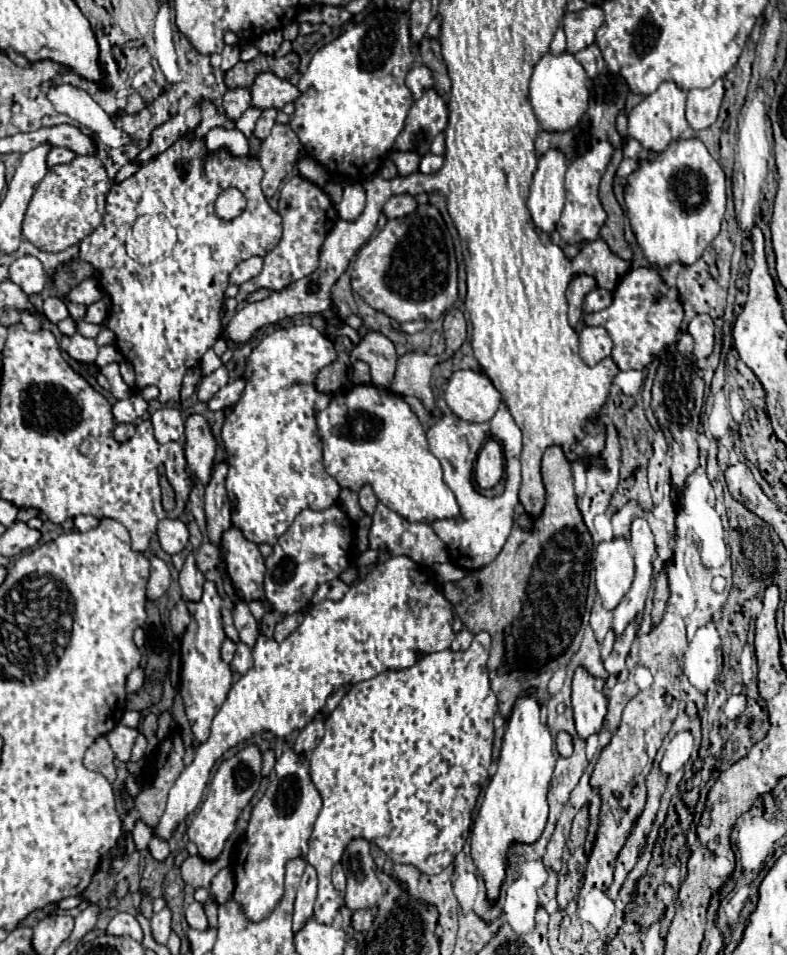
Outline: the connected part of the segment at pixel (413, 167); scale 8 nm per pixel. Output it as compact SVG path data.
M393 151L393 153L391 153L391 159L395 161L401 177L407 177L407 175L415 173L415 171L419 169L419 161L421 161L421 157L419 157L417 153L411 153L411 151L409 151L409 153Z

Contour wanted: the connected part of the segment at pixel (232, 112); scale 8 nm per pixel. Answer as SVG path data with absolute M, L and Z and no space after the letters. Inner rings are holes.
M229 89L221 103L221 107L229 119L239 119L247 111L249 105L251 105L249 89Z

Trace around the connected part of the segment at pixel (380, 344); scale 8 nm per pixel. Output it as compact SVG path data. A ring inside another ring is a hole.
M369 331L361 337L359 345L351 351L351 361L365 361L371 367L371 379L373 385L379 389L385 389L391 385L395 375L395 363L397 353L391 339L387 339L383 333Z

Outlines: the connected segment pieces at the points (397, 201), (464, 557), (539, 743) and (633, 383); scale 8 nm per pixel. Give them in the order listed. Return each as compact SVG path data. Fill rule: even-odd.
M393 195L385 205L383 205L383 215L387 219L395 219L395 217L405 217L409 215L413 209L417 207L415 199L411 195Z
M505 405L499 407L495 417L487 423L469 423L463 419L457 419L455 415L447 415L439 419L429 431L427 431L427 441L429 441L429 451L439 459L443 467L443 481L447 487L455 493L457 503L459 503L459 517L455 519L443 519L431 523L433 531L437 537L447 545L449 561L455 567L461 567L465 571L477 571L499 555L503 549L511 527L513 527L513 517L515 509L519 505L519 483L521 483L521 465L519 465L519 455L521 455L521 431L515 425L509 409ZM487 439L497 439L503 445L505 453L505 493L493 499L487 499L481 495L475 485L473 485L473 465L477 461L477 453L483 447Z
M529 691L521 697L507 721L507 731L502 740L501 757L497 773L493 775L485 799L479 807L473 833L471 857L485 881L487 899L497 901L509 865L507 849L511 843L535 843L547 823L547 789L555 769L555 739L549 735L547 725L541 723L541 707L535 693Z
M623 371L623 373L617 373L613 381L621 387L625 395L637 395L641 391L643 375L639 371Z

